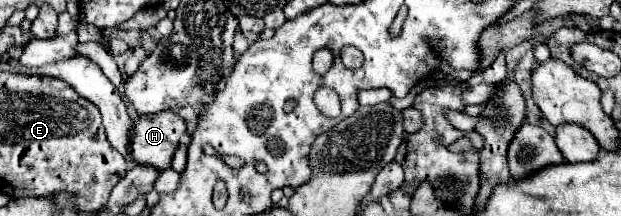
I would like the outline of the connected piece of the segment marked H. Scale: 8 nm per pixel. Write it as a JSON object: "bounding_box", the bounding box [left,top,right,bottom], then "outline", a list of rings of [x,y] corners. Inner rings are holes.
{"bounding_box":[130,110,186,172],"outline":[[[170,110],[150,116],[140,114],[134,120],[134,140],[130,144],[134,150],[132,160],[142,166],[154,166],[160,172],[170,168],[182,134],[186,134],[186,122]]]}

